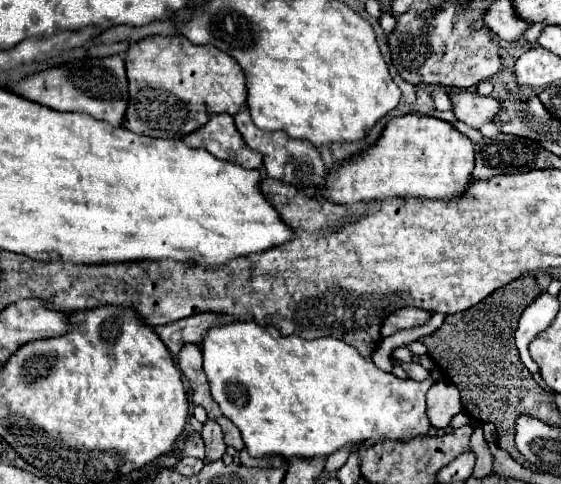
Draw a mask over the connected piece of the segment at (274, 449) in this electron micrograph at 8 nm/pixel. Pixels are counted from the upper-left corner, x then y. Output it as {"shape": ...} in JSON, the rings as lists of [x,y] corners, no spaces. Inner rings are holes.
{"shape":[[[232,322],[226,326],[214,326],[208,330],[208,334],[202,340],[202,354],[204,354],[204,372],[208,376],[210,382],[210,390],[212,390],[212,398],[218,402],[222,414],[226,418],[230,418],[238,430],[242,432],[242,440],[246,444],[248,454],[252,454],[254,458],[262,458],[262,456],[284,456],[284,458],[328,458],[330,454],[334,454],[336,450],[350,446],[352,450],[356,450],[360,444],[364,444],[366,440],[374,440],[374,442],[408,442],[412,438],[418,436],[428,436],[428,432],[432,430],[432,424],[428,422],[428,414],[426,414],[426,392],[432,386],[432,380],[426,382],[416,382],[412,378],[402,380],[390,372],[382,372],[380,368],[374,366],[374,362],[370,358],[364,358],[356,348],[348,346],[346,342],[338,340],[338,338],[318,338],[318,340],[304,340],[300,336],[280,336],[276,334],[274,328],[270,326],[258,326],[254,322]]]}

